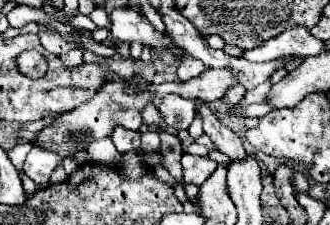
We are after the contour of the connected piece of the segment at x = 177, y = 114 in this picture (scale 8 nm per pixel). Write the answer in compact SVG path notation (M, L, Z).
M167 94L161 100L159 112L165 120L167 126L175 128L175 130L187 130L189 124L195 118L195 106L191 100L179 96L179 94Z

